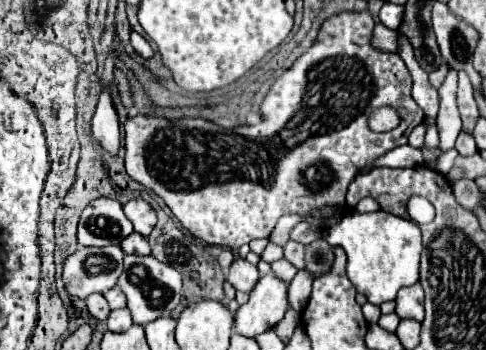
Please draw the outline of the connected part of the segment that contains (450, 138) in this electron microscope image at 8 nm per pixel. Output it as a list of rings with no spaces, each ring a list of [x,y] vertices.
[[[450,68],[444,84],[438,90],[440,94],[440,112],[436,118],[436,126],[440,132],[440,150],[446,152],[454,148],[454,142],[462,130],[460,112],[456,106],[456,70]]]

